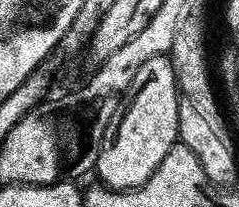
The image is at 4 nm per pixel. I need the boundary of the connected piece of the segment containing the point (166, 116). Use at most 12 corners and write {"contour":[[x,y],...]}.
{"contour":[[170,56],[141,63],[94,172],[140,189],[179,141]]}

